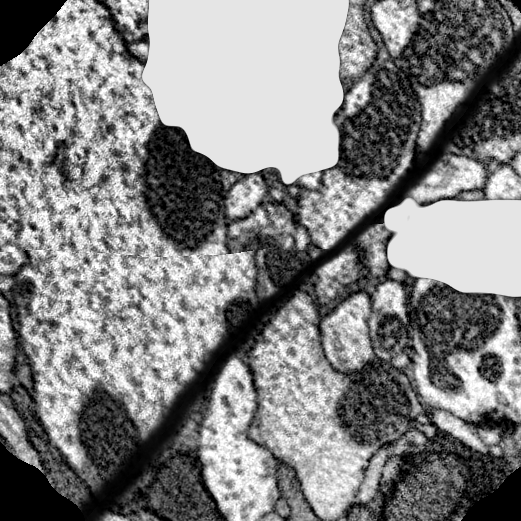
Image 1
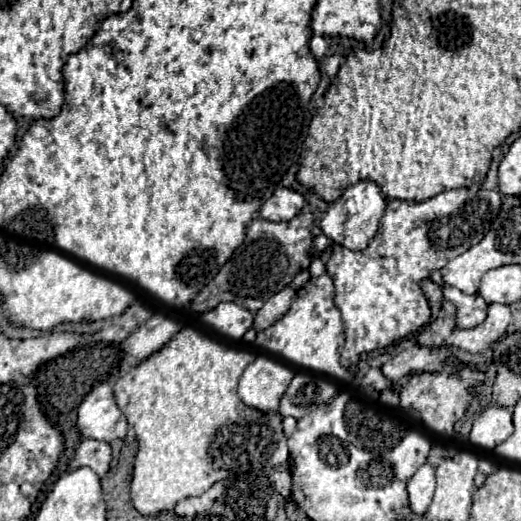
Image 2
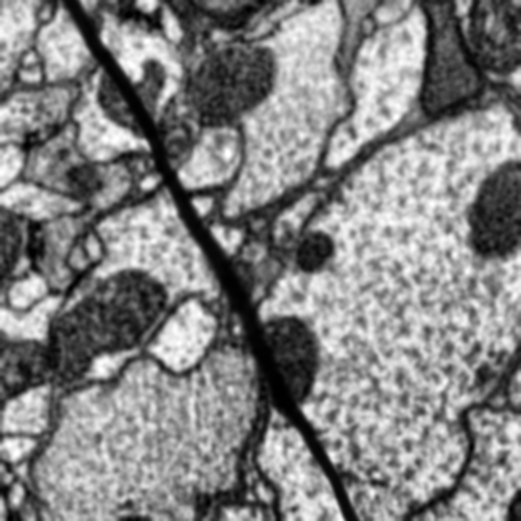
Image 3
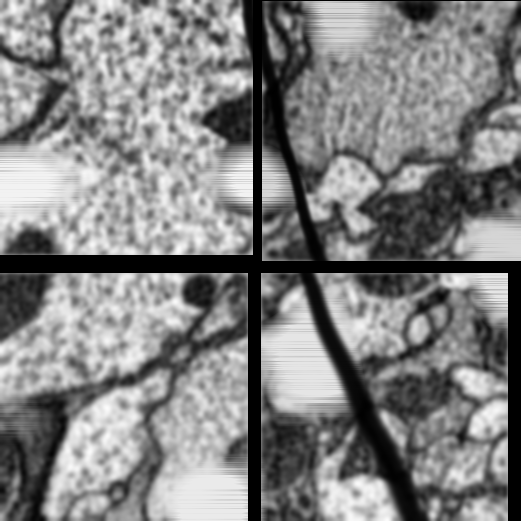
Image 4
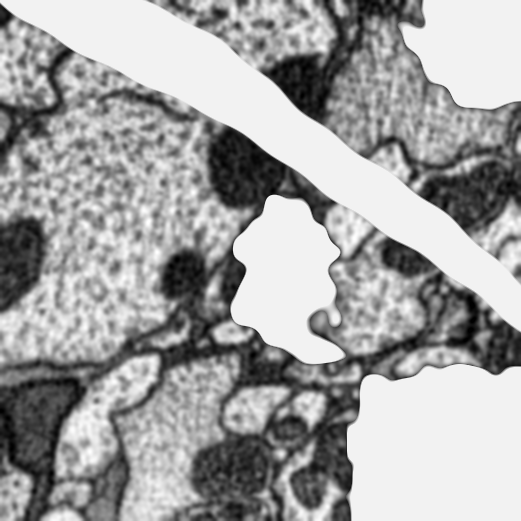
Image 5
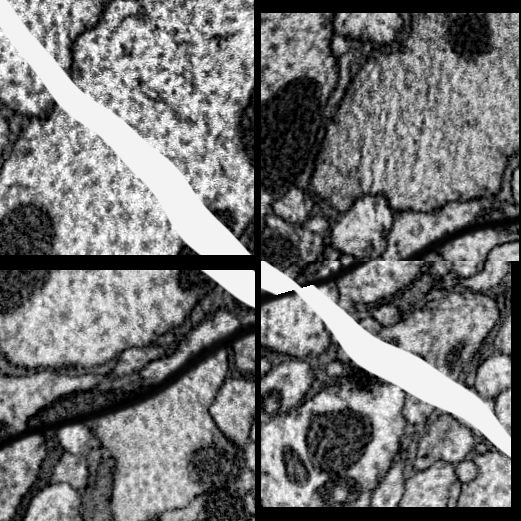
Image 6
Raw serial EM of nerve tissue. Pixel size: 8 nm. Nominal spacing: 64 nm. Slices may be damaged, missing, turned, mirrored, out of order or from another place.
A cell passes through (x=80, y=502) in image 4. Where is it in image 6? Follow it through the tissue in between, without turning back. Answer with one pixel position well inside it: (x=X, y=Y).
(x=73, y=468)

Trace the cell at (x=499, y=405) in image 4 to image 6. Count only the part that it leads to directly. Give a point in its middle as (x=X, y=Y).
(x=497, y=373)

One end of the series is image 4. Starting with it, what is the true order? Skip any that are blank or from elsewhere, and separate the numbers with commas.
4, 3, 1, 5, 2, 6

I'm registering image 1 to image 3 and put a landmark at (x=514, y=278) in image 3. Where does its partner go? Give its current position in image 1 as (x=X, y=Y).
(x=64, y=394)

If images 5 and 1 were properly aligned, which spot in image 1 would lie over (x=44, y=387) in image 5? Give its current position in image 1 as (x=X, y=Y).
(x=168, y=462)

